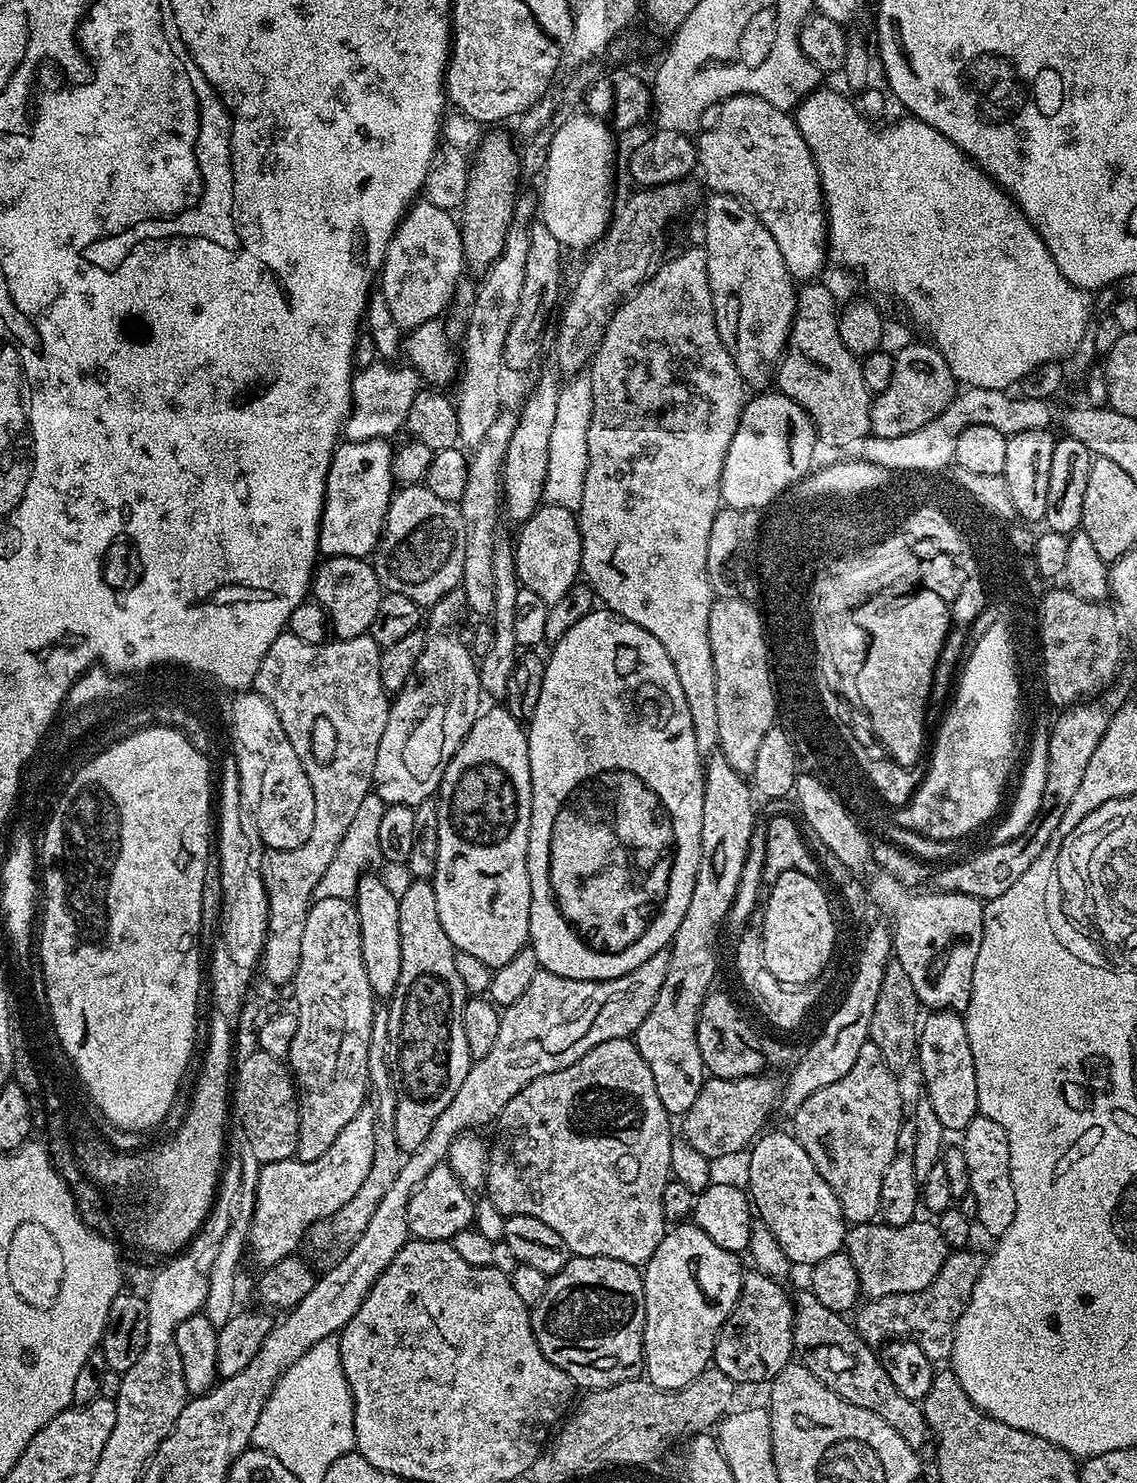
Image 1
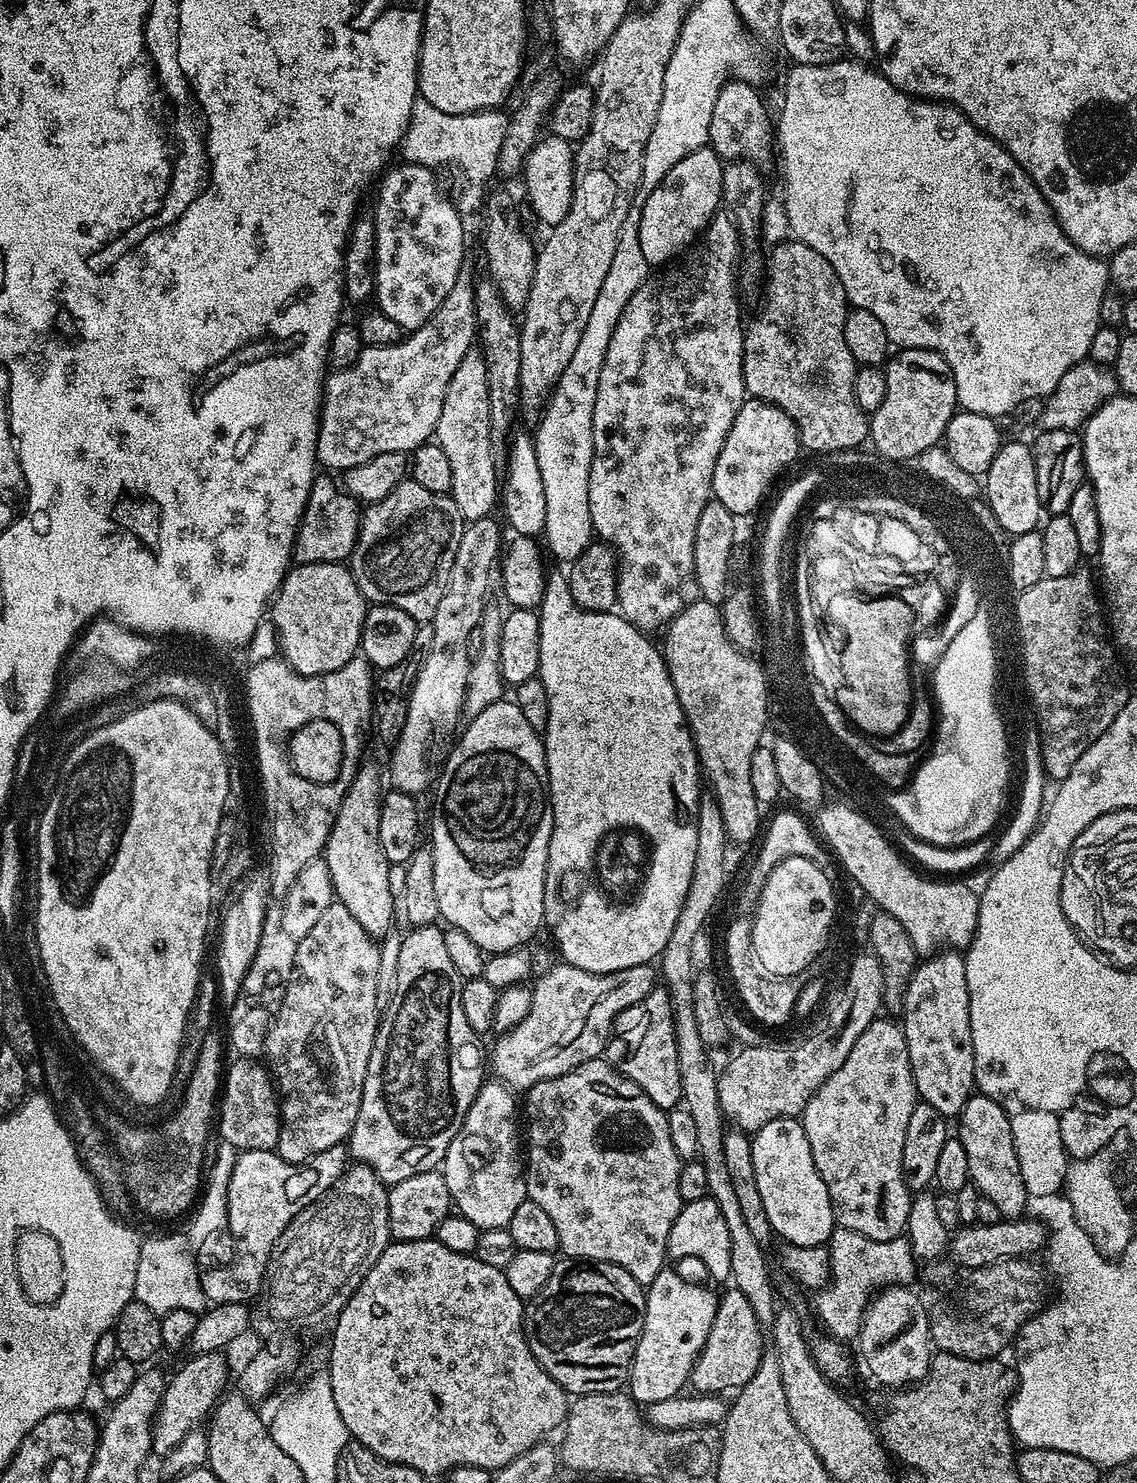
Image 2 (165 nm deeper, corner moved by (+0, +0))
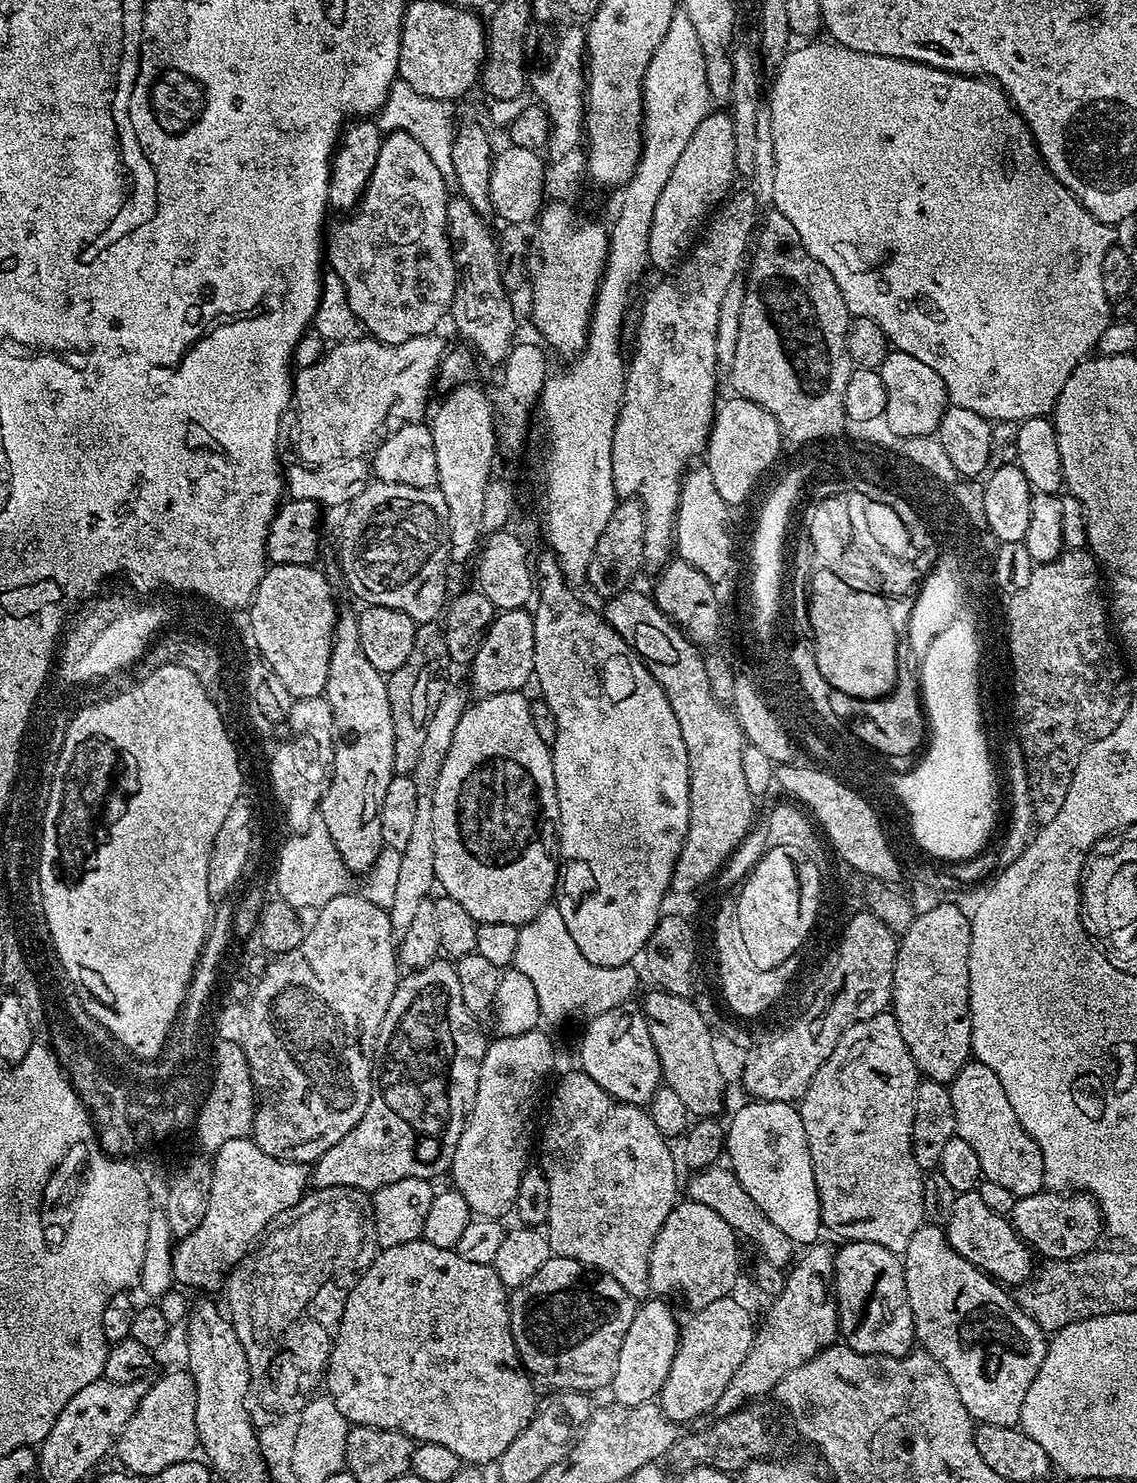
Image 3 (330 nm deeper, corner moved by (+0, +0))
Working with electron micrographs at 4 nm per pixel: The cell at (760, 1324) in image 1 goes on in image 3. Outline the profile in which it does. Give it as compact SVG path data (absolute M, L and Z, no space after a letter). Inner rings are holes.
M729 1294L710 1302L710 1306L697 1308L691 1313L692 1321L683 1325L680 1345L676 1348L670 1374L662 1386L658 1403L663 1412L677 1425L684 1426L687 1420L711 1413L716 1407L722 1390L730 1386L730 1378L738 1374L738 1366L746 1362L754 1335L752 1316Z

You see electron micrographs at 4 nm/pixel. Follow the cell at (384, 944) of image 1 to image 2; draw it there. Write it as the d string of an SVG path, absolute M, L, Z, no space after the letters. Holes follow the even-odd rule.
M368 762L361 763L356 777L346 794L340 799L336 810L336 821L328 835L328 845L324 847L322 857L328 863L332 875L335 899L373 938L383 938L393 931L392 919L398 916L398 900L390 888L390 868L386 854L378 842L378 814L382 787L379 784L380 772Z

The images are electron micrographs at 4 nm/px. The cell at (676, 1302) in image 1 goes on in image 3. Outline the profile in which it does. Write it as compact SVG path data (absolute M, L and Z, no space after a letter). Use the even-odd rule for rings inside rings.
M648 1298L637 1307L634 1322L630 1322L630 1330L626 1330L626 1338L622 1338L622 1350L618 1350L618 1366L614 1370L614 1378L610 1385L611 1399L622 1406L638 1406L655 1401L666 1382L666 1374L670 1374L676 1348L680 1345L681 1325L676 1325L676 1316L667 1308L660 1298Z

